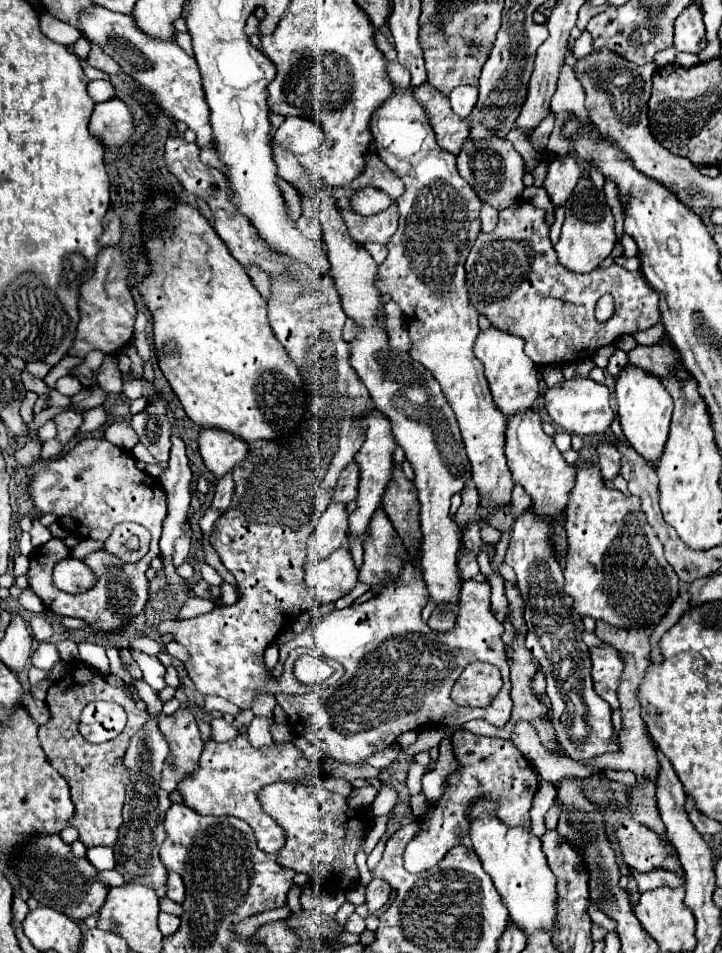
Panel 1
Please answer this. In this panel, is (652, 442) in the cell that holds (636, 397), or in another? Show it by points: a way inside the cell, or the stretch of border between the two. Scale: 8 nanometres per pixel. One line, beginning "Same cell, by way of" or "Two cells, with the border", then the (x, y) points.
Same cell, by way of (644, 435)

